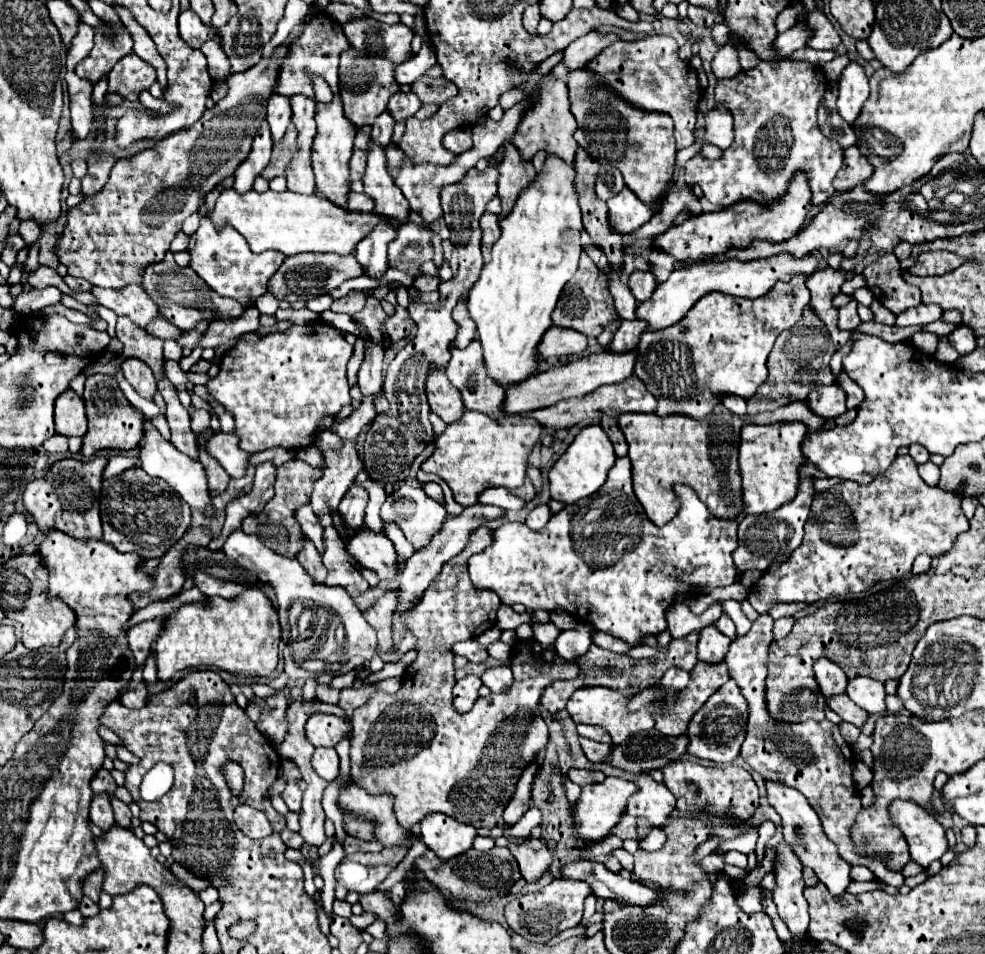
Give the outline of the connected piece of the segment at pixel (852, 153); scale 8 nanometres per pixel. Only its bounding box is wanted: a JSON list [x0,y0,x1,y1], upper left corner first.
[834,147,872,191]

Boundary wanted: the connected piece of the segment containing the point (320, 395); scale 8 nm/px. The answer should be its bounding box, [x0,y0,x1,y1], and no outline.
[206,325,352,453]

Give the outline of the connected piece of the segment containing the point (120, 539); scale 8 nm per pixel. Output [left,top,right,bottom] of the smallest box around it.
[100,469,192,559]

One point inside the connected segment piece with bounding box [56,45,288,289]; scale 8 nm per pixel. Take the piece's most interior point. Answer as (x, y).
(110, 239)

